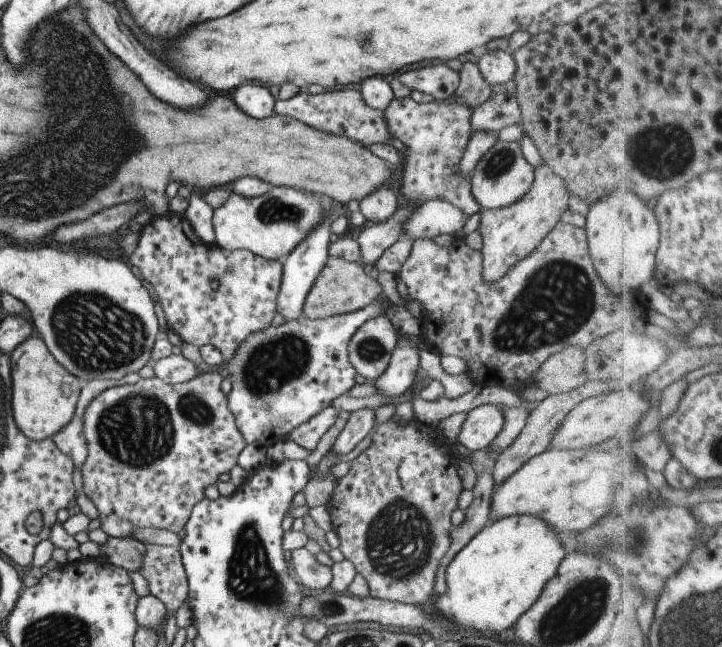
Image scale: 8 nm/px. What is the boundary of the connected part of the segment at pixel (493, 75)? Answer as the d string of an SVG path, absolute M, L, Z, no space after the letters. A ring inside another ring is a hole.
M494 50L494 52L478 51L474 56L480 72L490 86L504 84L512 80L516 72L516 61L509 50Z

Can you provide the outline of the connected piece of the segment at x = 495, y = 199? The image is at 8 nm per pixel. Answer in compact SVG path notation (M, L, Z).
M497 142L479 160L470 178L471 193L481 209L506 208L524 196L532 188L534 169L524 158L518 142Z

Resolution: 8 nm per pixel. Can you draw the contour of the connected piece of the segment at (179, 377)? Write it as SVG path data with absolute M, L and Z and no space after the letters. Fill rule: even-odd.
M171 353L152 363L155 376L168 384L182 384L200 376L200 366L196 362L186 360L182 354Z

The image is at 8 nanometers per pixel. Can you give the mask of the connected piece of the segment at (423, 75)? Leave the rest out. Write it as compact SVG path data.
M432 64L432 66L408 70L398 78L410 90L428 94L435 101L450 98L460 84L459 72L446 64Z

